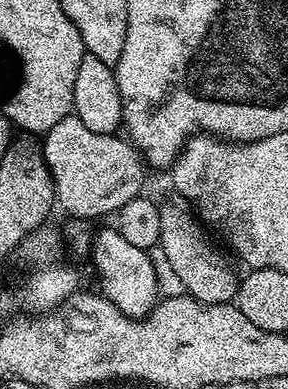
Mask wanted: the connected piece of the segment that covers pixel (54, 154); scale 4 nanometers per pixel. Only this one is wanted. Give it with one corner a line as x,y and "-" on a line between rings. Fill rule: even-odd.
73,113
45,132
42,155
54,181
54,197
57,206
62,206
70,217
88,221
96,215
113,216
120,205
132,201
143,190
144,160
133,143
118,138
117,134
105,135
88,129

